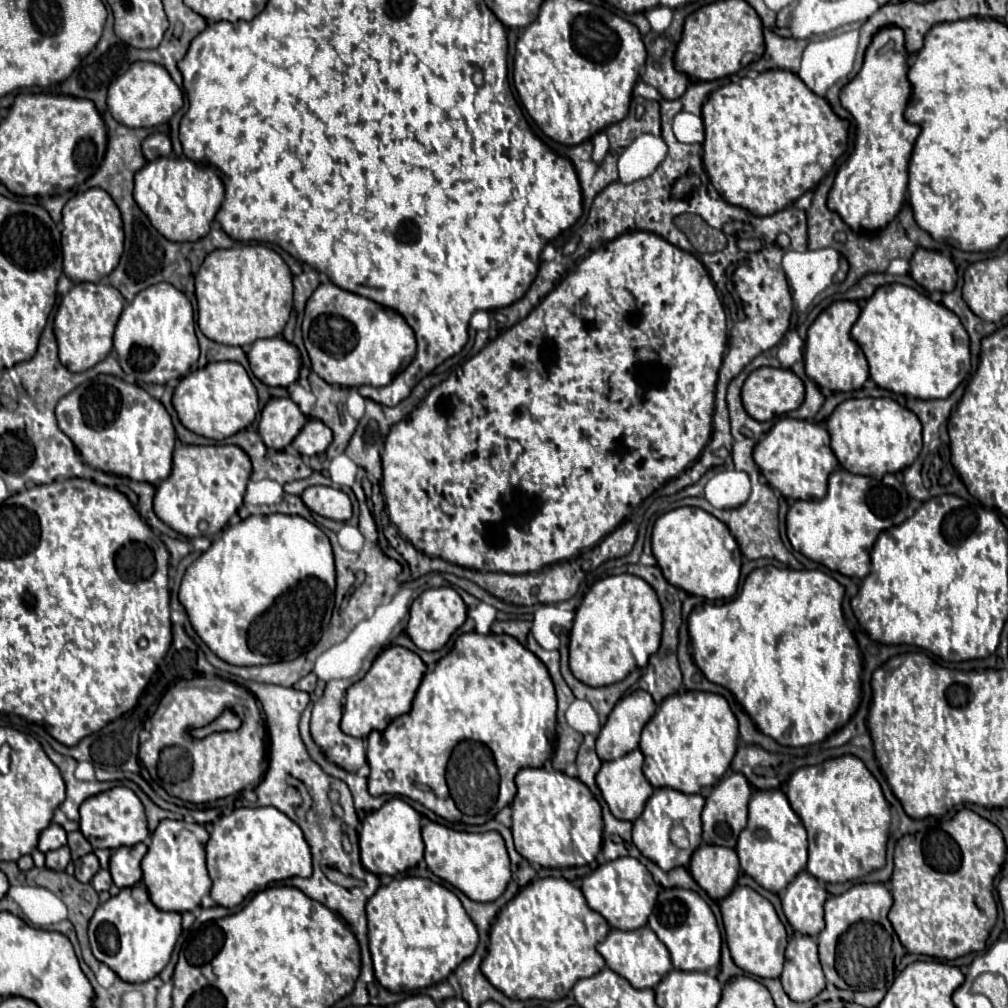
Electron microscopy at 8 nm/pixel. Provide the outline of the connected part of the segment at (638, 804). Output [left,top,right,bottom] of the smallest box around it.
[597,750,653,822]

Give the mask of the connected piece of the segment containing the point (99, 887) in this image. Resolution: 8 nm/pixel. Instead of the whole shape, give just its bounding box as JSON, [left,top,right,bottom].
[91,870,113,892]

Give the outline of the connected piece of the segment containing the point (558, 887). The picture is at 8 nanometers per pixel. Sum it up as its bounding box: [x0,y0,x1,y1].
[481,878,609,1000]

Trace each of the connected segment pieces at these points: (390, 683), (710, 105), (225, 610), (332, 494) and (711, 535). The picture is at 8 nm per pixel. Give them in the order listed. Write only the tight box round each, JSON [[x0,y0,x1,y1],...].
[[341,646,427,738],[703,70,849,216],[179,514,335,666],[301,486,351,522],[651,508,741,600]]

